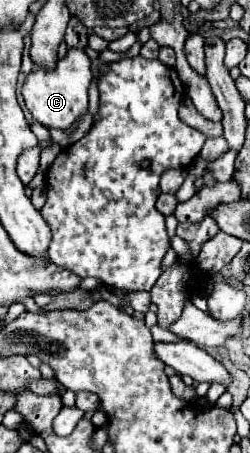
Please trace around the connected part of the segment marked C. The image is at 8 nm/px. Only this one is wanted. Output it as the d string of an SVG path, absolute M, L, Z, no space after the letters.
M69 48L67 56L61 58L55 66L55 70L33 70L27 76L27 82L23 84L23 98L37 122L41 122L45 128L57 128L57 130L69 130L83 114L87 114L87 92L91 86L93 74L91 74L91 60L89 56L79 48Z

